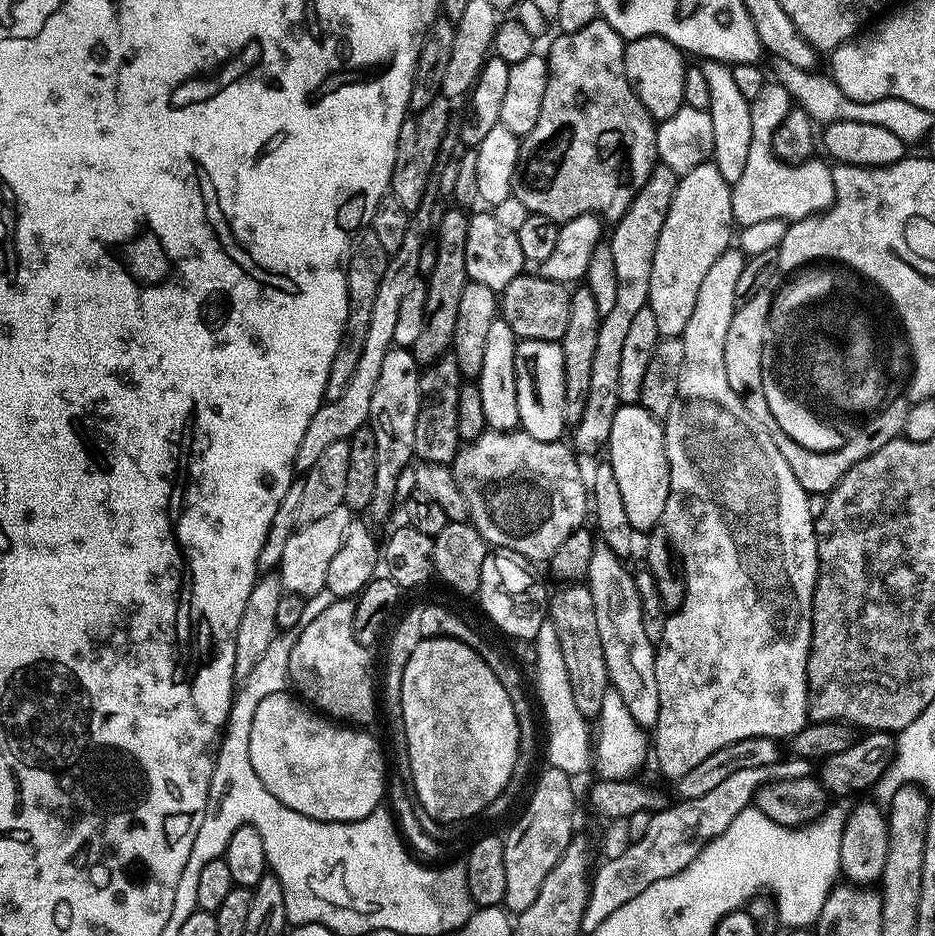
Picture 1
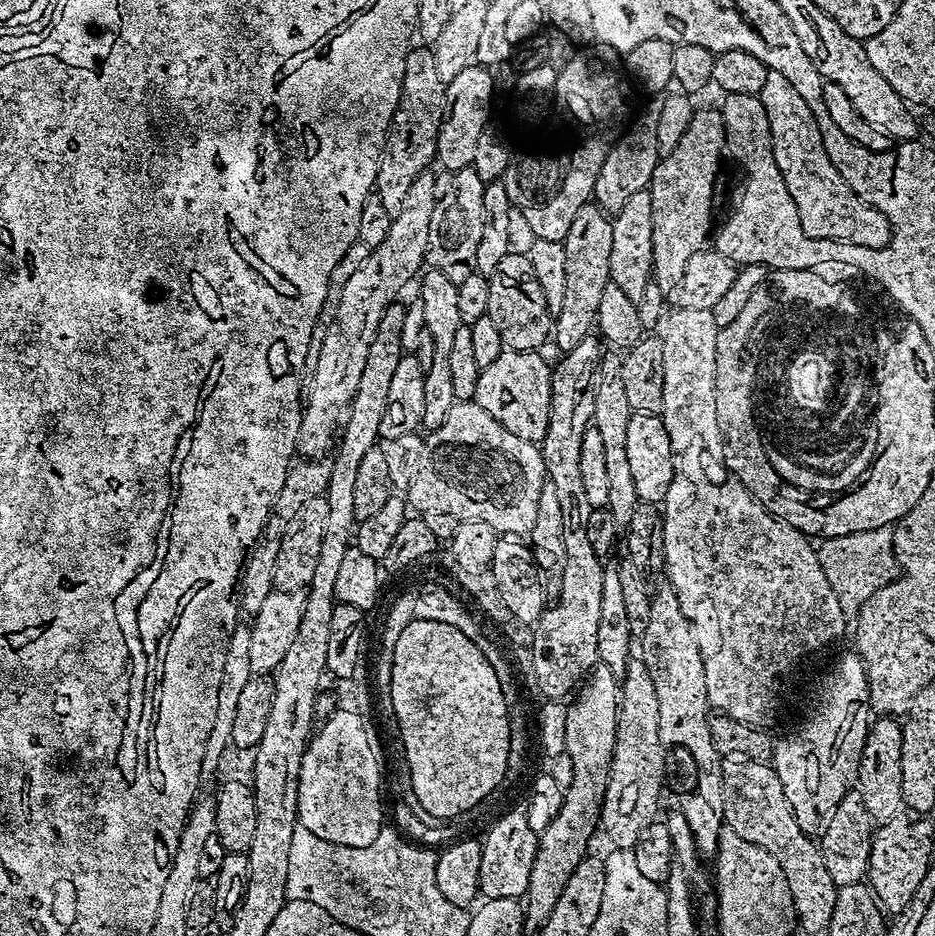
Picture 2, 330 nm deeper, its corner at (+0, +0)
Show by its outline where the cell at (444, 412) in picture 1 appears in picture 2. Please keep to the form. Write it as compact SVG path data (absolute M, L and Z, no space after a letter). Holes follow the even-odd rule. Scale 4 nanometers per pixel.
M428 268L419 277L419 284L418 299L423 305L424 327L430 330L430 338L434 338L434 363L426 369L424 374L426 406L422 409L422 425L425 429L431 430L442 426L442 422L446 422L446 414L450 414L450 406L458 403L454 398L450 375L450 345L454 343L457 331L462 326L462 317L458 311L458 284L450 282L446 274Z

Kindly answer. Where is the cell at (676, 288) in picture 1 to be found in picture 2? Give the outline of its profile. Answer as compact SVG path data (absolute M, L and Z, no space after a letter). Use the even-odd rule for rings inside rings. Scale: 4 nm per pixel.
M697 107L693 111L690 118L690 127L687 128L686 134L682 134L682 139L678 142L678 146L674 146L674 150L663 153L660 161L656 163L656 169L652 175L652 182L650 191L652 194L652 205L654 206L654 262L652 263L652 279L665 294L675 293L679 289L682 282L682 274L686 274L686 262L690 262L690 254L701 251L705 247L704 244L709 243L710 233L714 228L714 220L712 224L712 191L716 188L716 175L720 172L720 155L723 157L726 152L726 145L724 143L724 114L719 107L716 108L700 108Z

